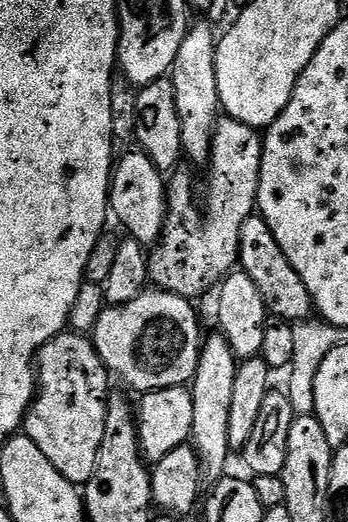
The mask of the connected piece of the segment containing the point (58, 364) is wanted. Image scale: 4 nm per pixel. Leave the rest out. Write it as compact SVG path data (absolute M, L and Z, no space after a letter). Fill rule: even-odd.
M67 330L38 349L36 395L26 411L24 435L40 446L40 454L68 482L79 486L85 486L96 470L96 458L104 438L106 402L112 388L109 382L104 362L89 335Z

